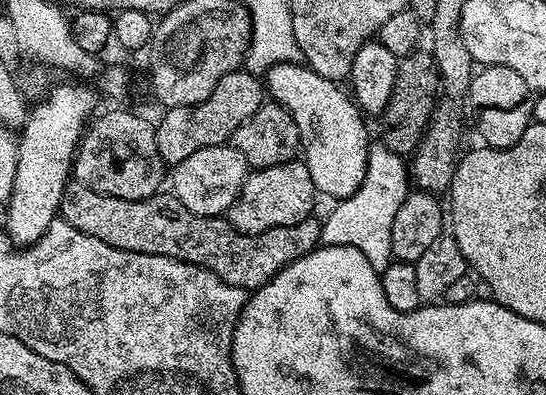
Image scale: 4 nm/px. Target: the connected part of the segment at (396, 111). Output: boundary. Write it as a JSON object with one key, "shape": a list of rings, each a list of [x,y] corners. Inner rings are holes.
{"shape":[[[413,51],[398,61],[395,88],[391,88],[391,100],[387,100],[387,108],[383,115],[385,121],[383,144],[391,152],[402,156],[412,155],[416,151],[439,101],[441,85],[437,65],[434,64],[432,53],[423,51]]]}

